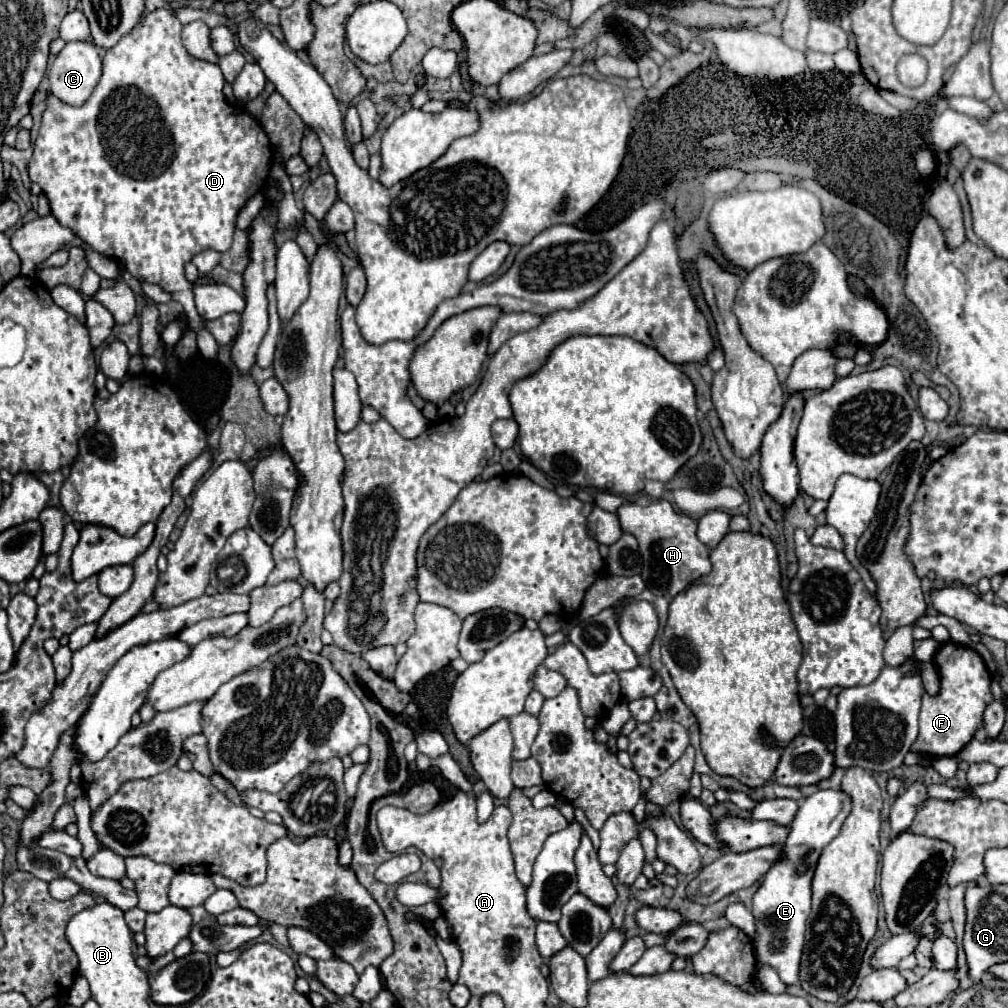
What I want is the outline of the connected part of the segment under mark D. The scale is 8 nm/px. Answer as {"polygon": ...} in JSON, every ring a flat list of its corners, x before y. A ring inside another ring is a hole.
{"polygon":[[157,8,153,12,149,12,147,16,143,16,131,32,127,32,111,50,107,50,107,54,103,56,103,74,101,80,97,84,97,88,93,90,93,94,89,96,89,100,75,108,69,106,65,102,61,102,55,96,47,98,47,110,43,112,43,120,41,120,41,128,39,128,39,136,35,140,35,150,33,150,33,158,29,162,29,178,31,182,39,184,41,190,45,192,49,204,51,204,51,214,67,228,71,228,85,244,89,244,93,250,97,250,99,254,119,262,125,266,125,270,135,276,141,282,149,282,149,284,159,284,163,290,167,290,169,294,173,294,173,300,181,302,189,320,189,330,195,332,197,336,197,348,205,358,215,358,215,350,219,348,215,338,211,336,211,332,207,332,203,318,199,316,199,312,195,310,195,302,193,302,193,292,191,292,191,284,185,278,185,264,199,252,203,250,217,250,217,252,227,252,231,248,231,240,233,240,233,232,235,232,235,220,239,210,245,206,245,202,261,192,261,188,267,184,267,176,271,170,271,144,267,134,263,134,263,128,257,126,259,122,247,114,245,110,241,112,239,108,231,106,223,94,223,74,219,70,217,64,209,64,203,60,197,60,193,56,189,56,189,52,185,50,183,42,181,42,181,22,175,18,173,12,169,12,167,8]]}

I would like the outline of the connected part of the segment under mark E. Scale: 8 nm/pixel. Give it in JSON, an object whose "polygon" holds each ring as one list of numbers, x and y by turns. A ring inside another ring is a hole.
{"polygon":[[817,790,803,800,787,840,781,846,781,858,765,872,759,890,753,896,753,918,757,936,753,938,755,958,769,964,785,984,799,984,799,960,805,944,805,928,811,912,811,880,823,848,839,834,841,824,851,812,851,798,841,790]]}

